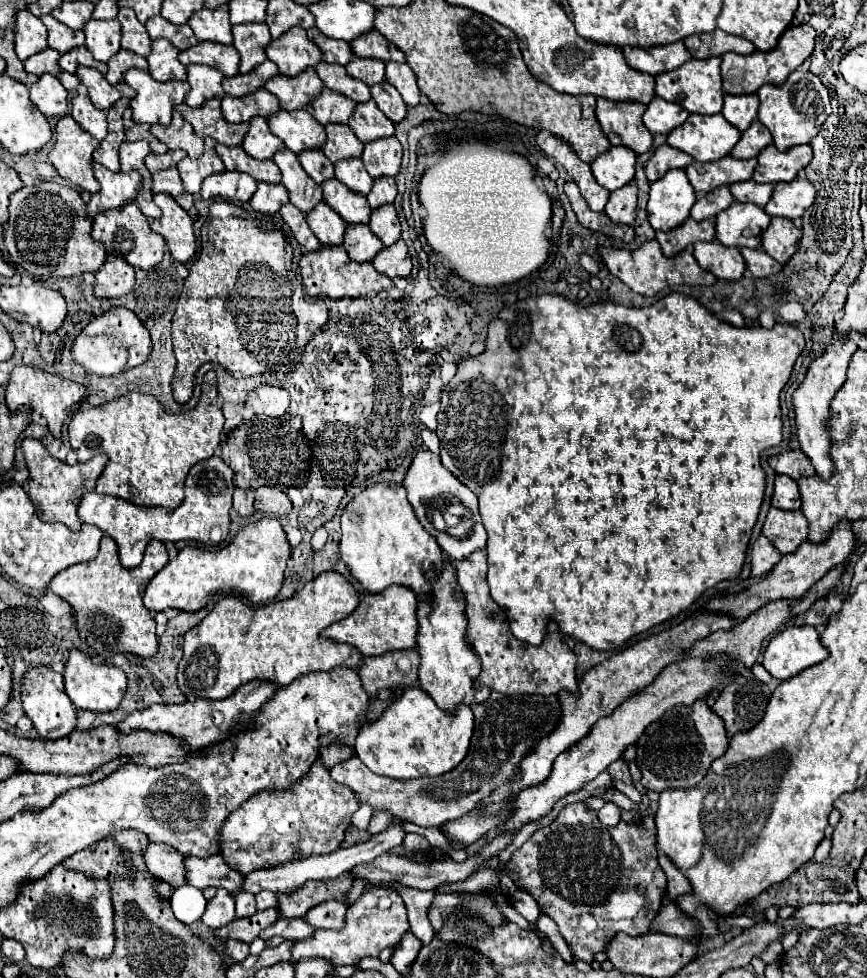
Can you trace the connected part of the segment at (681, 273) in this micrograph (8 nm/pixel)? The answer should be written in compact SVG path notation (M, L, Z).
M651 239L647 243L643 243L639 249L629 251L629 249L613 249L613 247L601 247L599 249L607 269L619 277L629 289L633 289L639 295L657 295L661 289L669 287L669 285L713 285L715 277L701 269L697 259L693 257L693 245L689 245L687 249L683 249L679 255L675 257L665 257L661 253L661 247L657 243L657 239Z

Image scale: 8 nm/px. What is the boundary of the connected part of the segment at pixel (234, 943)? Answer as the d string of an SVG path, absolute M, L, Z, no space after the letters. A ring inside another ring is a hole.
M227 939L227 955L233 961L243 961L249 955L249 945L239 939Z

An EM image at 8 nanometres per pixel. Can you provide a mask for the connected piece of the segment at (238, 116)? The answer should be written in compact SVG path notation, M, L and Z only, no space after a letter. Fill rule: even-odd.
M261 87L259 91L253 91L251 95L245 95L245 97L225 95L221 99L221 109L223 109L223 117L229 123L241 123L241 121L249 121L255 115L267 117L279 111L279 101L275 99L275 95L267 93Z

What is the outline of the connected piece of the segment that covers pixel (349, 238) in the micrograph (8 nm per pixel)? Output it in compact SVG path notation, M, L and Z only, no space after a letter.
M347 225L343 247L347 249L351 261L363 263L363 261L371 261L383 249L383 243L369 229L369 225Z

